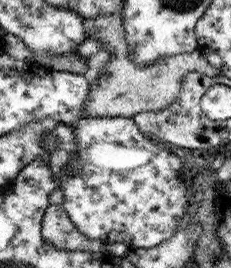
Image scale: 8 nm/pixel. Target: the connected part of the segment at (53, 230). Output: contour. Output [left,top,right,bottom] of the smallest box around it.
[41,204,107,252]

